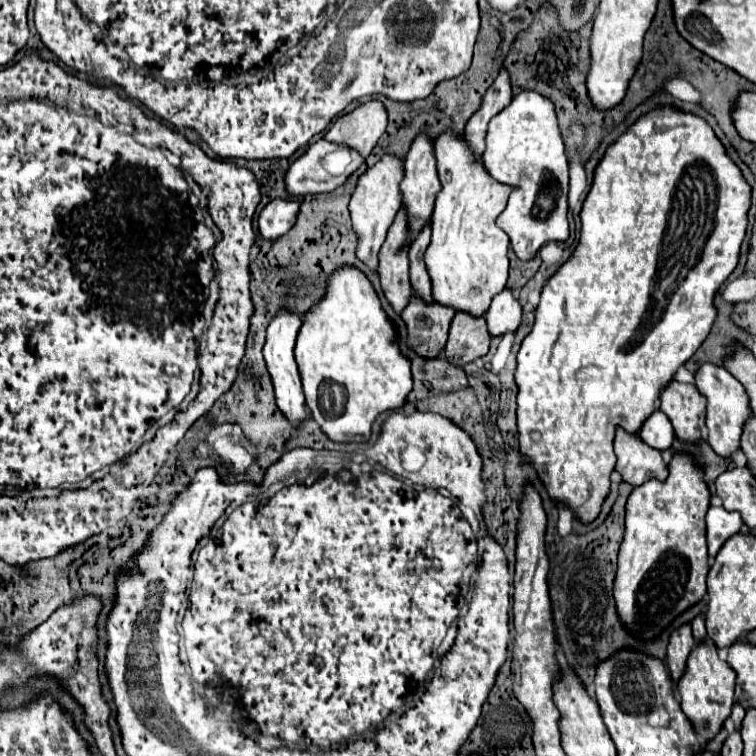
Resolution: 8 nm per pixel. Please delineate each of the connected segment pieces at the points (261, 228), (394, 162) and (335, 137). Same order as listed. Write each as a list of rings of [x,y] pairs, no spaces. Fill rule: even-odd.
[[[274,198],[264,206],[258,218],[258,232],[264,240],[276,240],[278,236],[286,234],[288,228],[296,222],[296,208],[294,200]]]
[[[384,154],[372,168],[368,168],[358,178],[356,190],[350,200],[350,216],[352,216],[354,230],[358,234],[356,254],[360,260],[364,260],[374,270],[378,268],[378,250],[386,240],[386,232],[388,232],[398,208],[402,206],[402,190],[400,190],[402,178],[404,178],[404,164],[402,164],[400,156]]]
[[[370,100],[340,116],[324,134],[324,140],[346,144],[366,158],[386,130],[386,108],[380,100]]]

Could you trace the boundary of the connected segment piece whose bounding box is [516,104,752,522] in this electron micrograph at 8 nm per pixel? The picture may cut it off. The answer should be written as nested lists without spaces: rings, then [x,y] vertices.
[[[666,104],[656,106],[648,114],[640,116],[622,136],[618,136],[598,162],[594,170],[592,188],[582,204],[582,230],[578,246],[572,256],[558,268],[554,276],[548,278],[542,290],[540,304],[536,306],[536,320],[530,334],[524,338],[522,348],[518,352],[518,368],[516,368],[516,384],[518,384],[518,432],[520,432],[520,452],[528,456],[528,460],[536,466],[540,480],[544,482],[548,494],[564,502],[572,508],[582,522],[590,522],[598,516],[600,506],[610,490],[610,472],[614,470],[616,456],[612,450],[614,428],[622,426],[628,432],[638,432],[640,424],[660,406],[658,396],[660,390],[670,382],[680,364],[684,364],[704,342],[714,320],[716,306],[714,296],[724,280],[732,274],[740,260],[740,246],[746,238],[748,228],[748,210],[752,202],[752,188],[746,182],[742,170],[736,162],[726,154],[724,144],[714,134],[712,126],[696,114],[682,112],[680,108]]]

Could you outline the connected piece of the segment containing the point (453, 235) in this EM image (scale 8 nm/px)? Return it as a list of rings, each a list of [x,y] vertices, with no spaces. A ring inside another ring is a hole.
[[[446,128],[436,138],[436,158],[442,190],[432,212],[432,242],[426,250],[426,266],[432,278],[432,298],[472,316],[484,316],[494,294],[508,280],[508,236],[496,226],[498,214],[506,208],[512,188],[490,176],[464,134]]]

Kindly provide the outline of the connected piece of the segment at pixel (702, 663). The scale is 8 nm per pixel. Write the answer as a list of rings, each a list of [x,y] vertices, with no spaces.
[[[708,638],[698,642],[686,660],[686,668],[680,680],[676,682],[676,690],[680,696],[682,710],[692,720],[702,746],[706,746],[706,742],[718,734],[720,726],[730,716],[734,704],[734,686],[736,686],[736,672],[732,672],[732,666],[728,662],[720,660],[716,644]]]

